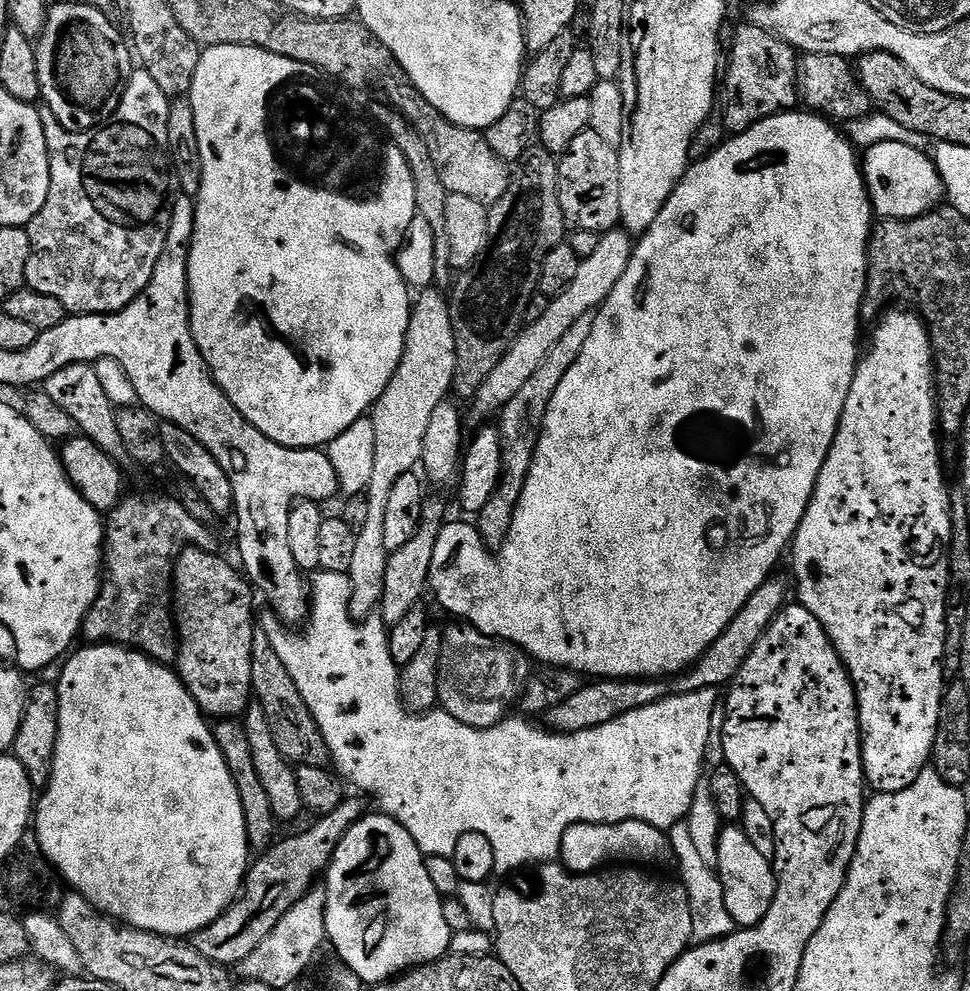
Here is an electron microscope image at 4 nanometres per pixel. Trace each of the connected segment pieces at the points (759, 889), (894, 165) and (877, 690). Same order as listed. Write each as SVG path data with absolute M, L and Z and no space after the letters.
M724 826L718 838L718 875L726 898L726 910L730 910L733 925L740 928L752 928L770 910L776 893L776 874L774 864L769 857L758 854L758 849L746 838L743 828Z
M880 140L870 145L868 153L862 156L862 171L873 213L880 218L912 220L915 216L925 216L946 196L935 159L900 140Z
M885 311L879 317L880 329L872 336L872 345L868 348L868 353L863 353L862 359L859 361L856 369L856 377L852 380L850 386L850 394L846 398L846 406L842 410L842 418L840 419L840 428L836 431L834 442L830 446L830 454L826 458L826 462L822 466L822 470L818 474L818 482L816 489L812 495L812 500L808 503L806 514L802 518L802 522L796 531L796 538L790 545L790 557L792 556L792 572L796 575L796 588L794 584L794 592L798 595L798 603L806 610L810 610L810 614L814 614L814 618L818 618L818 622L826 630L826 634L831 638L833 646L836 648L840 660L844 663L844 669L848 671L848 677L852 679L852 685L856 687L856 709L860 715L860 749L862 750L862 758L864 759L864 779L867 787L873 793L879 794L882 792L897 792L898 790L906 790L906 786L910 786L918 778L918 774L924 768L929 767L932 759L932 747L936 745L936 735L940 729L940 707L944 701L944 693L946 691L946 677L944 674L944 643L948 637L948 623L946 622L946 610L948 609L948 597L950 595L950 573L948 570L948 550L952 547L952 519L950 518L950 493L944 485L944 464L940 461L940 444L936 441L938 437L938 417L936 415L936 373L934 371L934 353L932 351L932 337L928 334L928 325L915 311L912 312L891 312Z

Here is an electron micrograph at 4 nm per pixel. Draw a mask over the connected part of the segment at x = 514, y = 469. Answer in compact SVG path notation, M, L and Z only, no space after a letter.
M588 316L578 318L578 322L574 322L574 326L570 326L570 330L566 330L566 334L562 334L558 346L554 346L554 350L550 350L550 354L546 354L542 366L538 366L538 370L534 370L534 375L522 385L522 390L518 390L518 394L514 394L514 398L510 398L510 402L506 402L506 406L498 414L500 449L502 450L500 481L490 502L486 502L486 506L482 506L482 510L474 520L475 527L484 538L484 543L489 546L503 544L504 538L510 530L514 510L518 506L518 498L522 498L522 486L526 486L526 478L530 474L530 466L534 462L536 440L540 436L540 427L544 421L546 406L550 404L554 390L558 390L558 382L562 382L562 378L566 378L566 370L570 370L570 366L574 366L582 346L586 346L586 338L591 329L592 322Z

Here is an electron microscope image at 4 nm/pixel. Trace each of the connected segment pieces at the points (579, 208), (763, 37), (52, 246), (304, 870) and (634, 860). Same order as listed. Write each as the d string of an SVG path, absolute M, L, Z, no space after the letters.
M591 130L578 134L559 157L560 205L565 225L591 232L613 231L620 224L618 190L620 189L619 151Z
M750 22L736 32L736 37L732 40L732 53L727 53L726 68L728 73L723 73L722 87L718 92L718 113L721 122L729 133L739 134L757 124L760 120L765 120L771 116L776 116L779 112L786 112L795 109L798 104L798 52L792 48L785 40L779 40L772 32L767 32L765 28L754 26Z
M143 70L133 71L127 84L122 89L120 105L111 120L98 128L91 128L88 132L71 132L66 130L56 119L47 106L39 109L42 126L46 134L46 146L50 158L50 194L46 198L46 206L26 226L30 234L30 262L26 262L27 287L33 288L38 294L50 294L50 298L58 298L62 302L65 313L81 316L107 316L109 312L121 312L150 282L154 274L154 266L158 266L158 258L162 258L162 246L166 246L166 234L170 230L172 205L168 191L174 188L172 173L172 157L168 155L168 106L169 97L162 92L161 87Z
M345 798L334 810L323 813L305 832L300 832L297 836L288 836L284 841L273 843L271 847L263 853L264 856L260 861L253 863L249 867L244 883L241 887L239 896L228 907L228 911L224 915L219 916L215 922L206 925L201 932L196 933L194 937L194 947L198 954L202 954L202 958L206 958L215 964L223 964L225 966L237 966L248 955L254 953L259 944L267 938L269 934L278 926L278 922L283 918L288 910L296 902L298 902L313 886L317 883L316 879L325 875L328 863L332 861L332 853L334 849L342 842L342 838L349 832L355 824L365 815L366 809L360 800L352 800Z
M627 820L617 824L575 824L562 834L559 863L569 872L587 874L605 866L623 862L628 866L648 866L644 864L664 864L673 859L672 844L665 829L655 828L646 822Z

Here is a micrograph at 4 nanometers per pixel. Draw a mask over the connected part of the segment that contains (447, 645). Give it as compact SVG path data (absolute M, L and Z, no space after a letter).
M460 627L464 628L448 628L442 632L438 704L466 726L492 728L509 715L508 707L517 703L522 691L520 672L529 671L529 661L516 657L518 649L515 643L484 636L478 628Z

